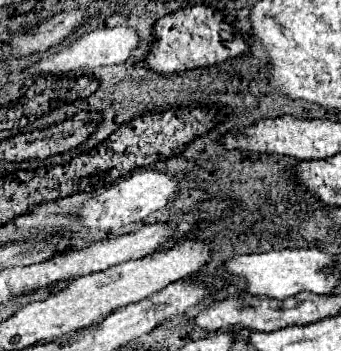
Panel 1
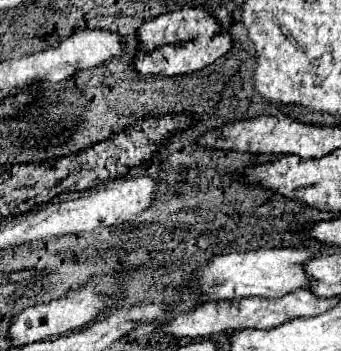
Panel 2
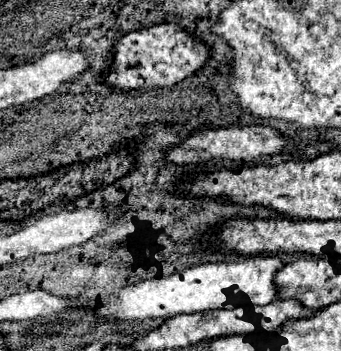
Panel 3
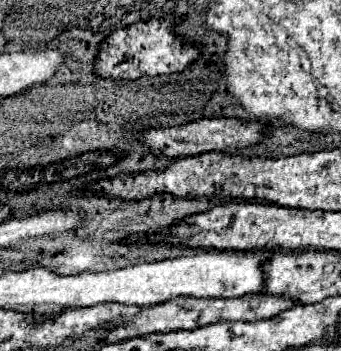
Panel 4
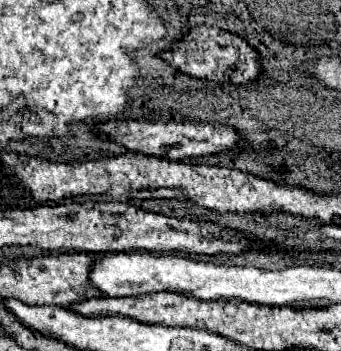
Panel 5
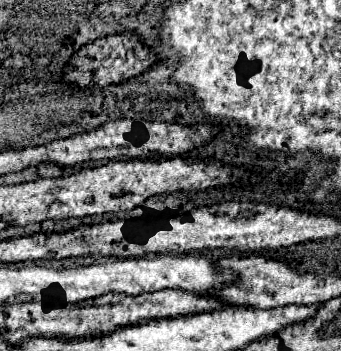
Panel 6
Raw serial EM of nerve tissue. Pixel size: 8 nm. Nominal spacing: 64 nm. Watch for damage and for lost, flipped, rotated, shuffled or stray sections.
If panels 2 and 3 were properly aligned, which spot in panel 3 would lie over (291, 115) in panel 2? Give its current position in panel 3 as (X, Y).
(283, 123)

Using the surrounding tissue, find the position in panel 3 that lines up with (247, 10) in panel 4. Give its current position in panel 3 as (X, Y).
(236, 19)

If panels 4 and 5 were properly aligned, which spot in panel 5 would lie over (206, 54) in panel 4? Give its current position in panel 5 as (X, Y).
(134, 54)

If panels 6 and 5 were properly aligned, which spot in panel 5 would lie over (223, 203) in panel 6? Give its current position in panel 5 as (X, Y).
(117, 203)

